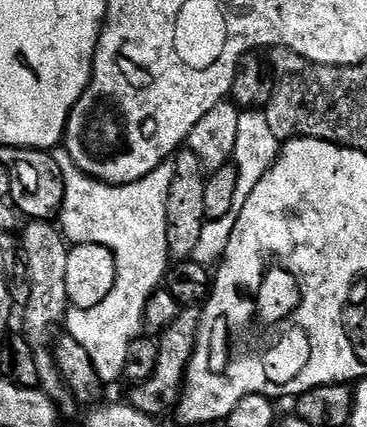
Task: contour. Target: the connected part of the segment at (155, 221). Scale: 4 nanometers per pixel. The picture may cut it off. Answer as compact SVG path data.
M66 154L59 157L60 168L64 172L64 204L60 207L58 224L66 233L67 239L72 242L82 244L101 244L106 246L116 259L116 281L114 282L114 290L110 290L110 294L106 294L106 298L102 302L98 302L98 306L91 307L90 310L82 310L81 308L72 308L66 317L66 332L74 338L74 342L78 342L86 349L86 354L90 354L90 362L94 362L94 370L98 370L99 377L105 384L112 384L117 379L120 380L124 375L126 366L126 354L128 354L128 346L136 339L142 336L144 332L144 314L146 302L149 301L153 293L157 291L161 284L165 281L170 267L170 257L168 255L168 239L166 238L166 198L170 194L170 182L174 178L174 170L171 163L165 162L159 164L158 167L150 173L146 178L142 178L133 184L102 184L92 179L91 176L85 176L80 169L72 163L72 159Z

